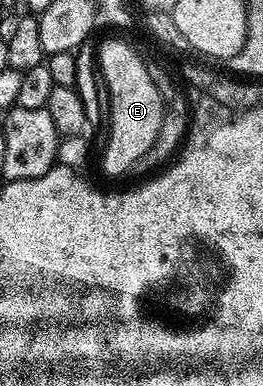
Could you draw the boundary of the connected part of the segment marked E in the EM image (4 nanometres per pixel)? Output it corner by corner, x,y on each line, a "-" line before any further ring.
103,40
100,47
100,68
98,74
106,77
106,89
110,89
110,133
104,147
104,171
108,175
128,175
134,161
154,145
158,129
162,129
165,103
157,99
147,73
137,63
135,55
120,43

